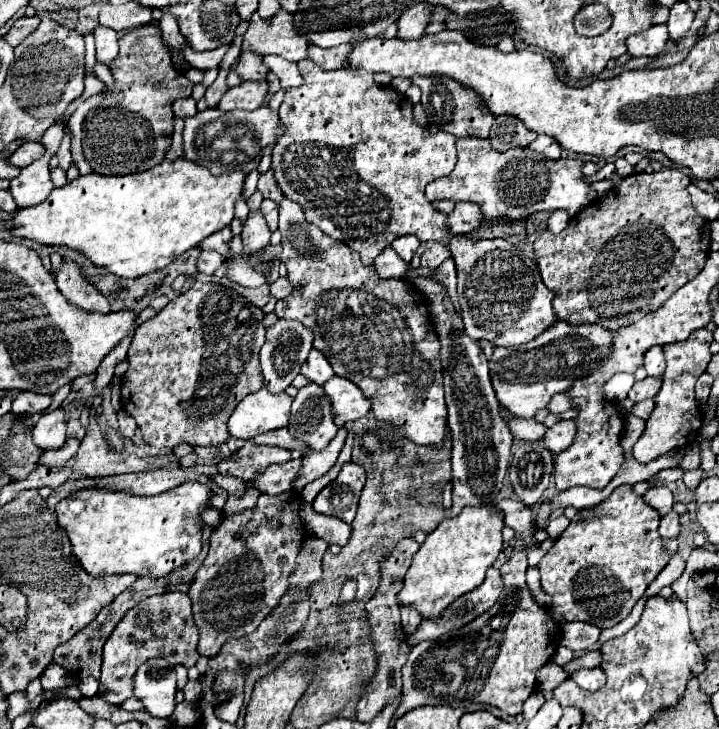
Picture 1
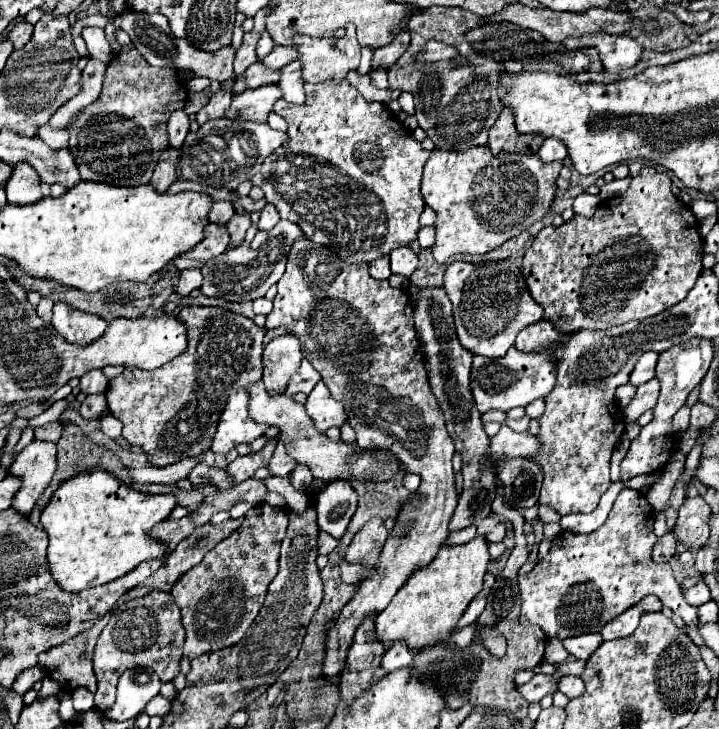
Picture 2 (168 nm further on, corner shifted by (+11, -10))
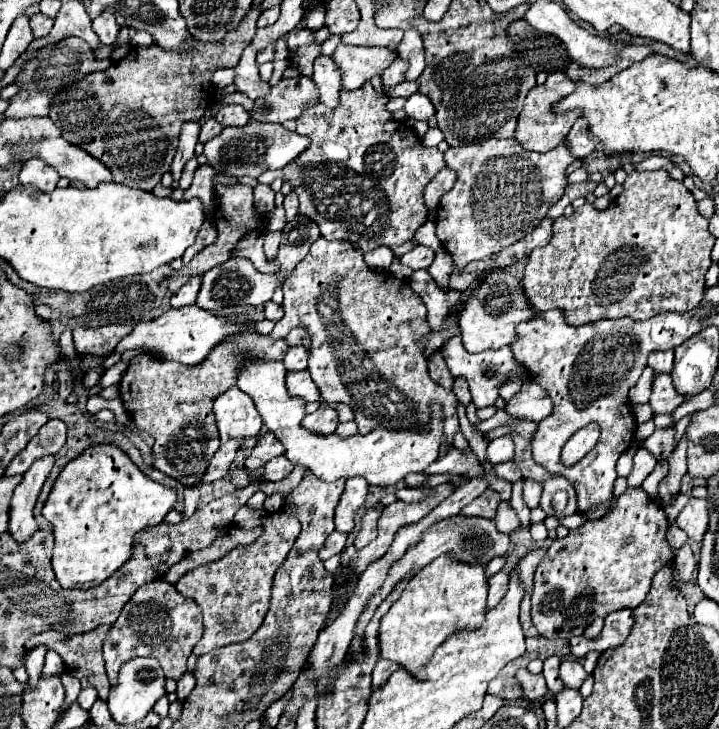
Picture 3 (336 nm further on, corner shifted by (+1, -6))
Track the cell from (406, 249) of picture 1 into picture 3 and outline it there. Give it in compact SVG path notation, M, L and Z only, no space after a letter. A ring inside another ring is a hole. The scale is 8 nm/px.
M417 245L417 247L413 247L409 253L405 253L401 257L401 263L411 267L411 269L427 269L431 265L433 257L435 257L435 253L431 249L427 249L423 245Z

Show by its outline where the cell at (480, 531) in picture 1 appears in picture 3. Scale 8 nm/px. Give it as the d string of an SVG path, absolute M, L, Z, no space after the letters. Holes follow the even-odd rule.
M441 555L407 583L401 597L383 615L379 627L381 657L401 665L415 679L427 679L425 665L447 635L481 627L487 613L487 589L487 575L481 565L451 561L447 555Z

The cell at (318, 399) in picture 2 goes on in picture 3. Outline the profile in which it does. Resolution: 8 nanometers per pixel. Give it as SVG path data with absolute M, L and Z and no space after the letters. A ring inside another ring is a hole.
M319 407L315 413L309 413L303 417L303 427L319 435L333 435L337 425L339 425L337 411L333 411L331 407Z

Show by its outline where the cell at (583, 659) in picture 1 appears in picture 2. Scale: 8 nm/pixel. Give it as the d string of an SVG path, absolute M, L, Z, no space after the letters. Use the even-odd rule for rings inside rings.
M535 675L529 683L525 685L519 685L519 693L529 701L529 703L539 703L541 697L557 691L557 685L559 685L559 677L555 675Z

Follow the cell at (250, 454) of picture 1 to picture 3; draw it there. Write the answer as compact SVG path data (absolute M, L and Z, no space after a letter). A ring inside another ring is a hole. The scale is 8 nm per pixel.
M269 431L269 433L259 437L251 457L245 461L245 467L247 469L261 469L269 459L279 457L283 453L285 453L283 451L283 443L279 443L279 439L275 435L271 435L271 431Z

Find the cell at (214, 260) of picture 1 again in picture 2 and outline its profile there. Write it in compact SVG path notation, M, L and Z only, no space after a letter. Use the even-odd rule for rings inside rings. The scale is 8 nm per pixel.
M185 269L185 271L181 271L177 293L179 295L189 295L193 289L201 287L201 279L203 279L201 269Z

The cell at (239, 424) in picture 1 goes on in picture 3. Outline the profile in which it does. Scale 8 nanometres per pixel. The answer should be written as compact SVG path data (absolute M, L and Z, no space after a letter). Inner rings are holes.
M231 387L213 403L213 413L217 419L217 429L221 443L229 439L257 437L261 429L261 417L253 399L237 387Z

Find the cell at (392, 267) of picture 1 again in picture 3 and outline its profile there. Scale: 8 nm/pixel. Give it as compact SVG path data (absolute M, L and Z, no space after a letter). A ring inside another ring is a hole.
M377 247L375 251L365 253L367 267L377 269L377 271L387 271L391 267L393 259L395 259L395 255L393 255L393 251L389 247Z

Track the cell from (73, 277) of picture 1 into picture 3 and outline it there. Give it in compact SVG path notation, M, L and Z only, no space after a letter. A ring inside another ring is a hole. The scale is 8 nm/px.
M107 325L97 329L75 327L73 339L75 339L75 349L81 357L83 355L107 357L109 353L113 353L117 343L129 333L131 333L131 325Z

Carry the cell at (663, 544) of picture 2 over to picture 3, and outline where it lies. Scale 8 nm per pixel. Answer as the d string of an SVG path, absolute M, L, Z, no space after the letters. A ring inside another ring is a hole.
M683 545L679 551L677 551L677 557L675 557L675 569L677 569L677 577L683 581L683 583L689 583L693 579L693 573L695 573L695 557L693 557L693 551L689 545Z

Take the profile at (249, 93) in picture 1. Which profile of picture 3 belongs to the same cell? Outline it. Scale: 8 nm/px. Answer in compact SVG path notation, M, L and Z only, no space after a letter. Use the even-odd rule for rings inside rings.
M309 77L281 79L279 85L271 87L271 93L255 101L251 119L263 123L283 123L287 119L297 119L303 107L313 107L319 103L319 91Z

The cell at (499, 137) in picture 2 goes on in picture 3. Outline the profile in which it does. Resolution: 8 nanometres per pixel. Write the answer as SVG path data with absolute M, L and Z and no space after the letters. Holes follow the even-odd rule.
M551 73L547 77L545 85L537 85L529 91L529 95L525 99L525 107L523 107L523 111L519 115L519 121L517 121L517 131L515 131L515 139L527 151L547 153L547 151L555 149L559 143L565 141L569 129L579 119L579 111L569 111L565 115L555 115L555 111L551 111L551 107L555 107L555 103L559 103L559 99L565 99L567 95L571 95L571 91L575 91L575 83L565 73Z

